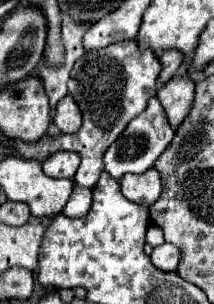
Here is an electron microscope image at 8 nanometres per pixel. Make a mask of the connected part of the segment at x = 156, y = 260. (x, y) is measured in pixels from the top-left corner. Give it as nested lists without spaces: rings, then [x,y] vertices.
[[[162,243],[160,247],[154,247],[150,259],[154,267],[158,267],[160,271],[176,271],[176,265],[180,261],[180,251],[170,243]]]

